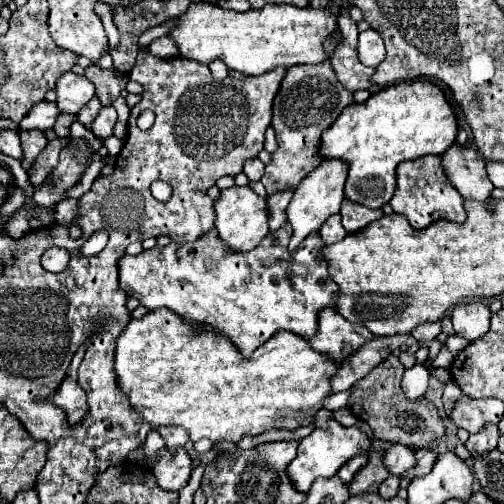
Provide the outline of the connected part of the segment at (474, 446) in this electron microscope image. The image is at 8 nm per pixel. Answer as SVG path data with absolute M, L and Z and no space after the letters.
M484 424L478 434L472 434L472 436L468 438L466 448L468 448L468 452L470 452L472 456L476 456L476 454L482 454L482 452L488 452L488 450L496 448L498 438L500 438L498 424Z

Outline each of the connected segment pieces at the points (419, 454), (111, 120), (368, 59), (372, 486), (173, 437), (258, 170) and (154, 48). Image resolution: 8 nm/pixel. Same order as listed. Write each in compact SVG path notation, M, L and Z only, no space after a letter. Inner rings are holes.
M416 450L416 466L406 470L400 478L414 478L414 476L424 476L428 474L428 470L432 470L432 462L436 460L436 452L432 450Z
M106 106L106 108L100 110L98 118L92 122L90 128L92 128L92 132L94 132L96 138L104 140L104 138L110 138L110 136L114 134L114 124L116 124L116 120L118 120L118 114L116 114L114 106Z
M368 28L366 32L360 32L358 36L358 58L364 66L372 66L376 68L382 60L384 60L386 52L384 52L384 42L382 42L382 36Z
M372 452L368 454L368 464L354 476L354 480L348 484L350 496L360 496L360 494L368 494L368 492L378 492L380 482L384 482L388 478L388 470L382 464L380 452Z
M170 426L170 428L158 428L160 436L166 440L166 448L176 452L180 448L184 448L184 444L188 442L188 434L180 428L180 426Z
M250 158L244 162L244 174L248 176L248 180L260 180L264 174L264 164L260 158Z
M162 36L158 40L154 40L150 46L148 46L148 52L156 58L166 58L166 56L176 56L176 46L172 46L172 38L168 36Z

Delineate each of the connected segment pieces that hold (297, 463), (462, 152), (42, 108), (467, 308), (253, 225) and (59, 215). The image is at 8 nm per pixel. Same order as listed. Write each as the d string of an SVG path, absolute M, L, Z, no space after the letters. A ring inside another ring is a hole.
M328 420L326 428L316 428L306 438L300 440L298 454L286 466L286 474L288 474L288 478L292 480L292 484L298 492L308 492L316 478L320 478L320 476L332 478L336 474L336 470L344 462L348 462L348 458L352 458L358 452L368 452L368 450L370 450L370 442L368 442L368 436L362 430L358 430L356 426L346 428L346 426L338 424L336 420Z
M454 142L440 160L448 182L452 182L466 200L486 200L492 194L494 184L488 180L486 162L478 150Z
M38 102L36 106L32 106L32 110L26 114L26 118L20 122L20 128L38 128L42 132L52 130L56 120L60 116L60 110L54 102Z
M484 302L458 304L452 312L454 332L474 342L490 330L490 310Z
M232 186L220 192L220 198L214 200L214 228L218 230L218 240L224 242L234 252L248 252L260 244L268 234L266 220L266 198L260 198L250 186Z
M62 200L56 206L56 222L70 224L76 218L76 212L78 212L78 206L76 204L78 204L78 200Z

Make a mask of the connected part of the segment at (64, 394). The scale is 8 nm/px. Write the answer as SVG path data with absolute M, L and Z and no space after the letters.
M82 344L76 354L72 356L72 362L68 366L68 372L66 372L66 378L62 380L62 384L56 388L56 392L52 396L48 396L46 400L50 400L54 406L62 408L64 414L66 414L66 420L70 426L76 426L80 424L86 414L88 414L88 394L86 390L78 384L78 366L80 366L80 360L82 360L82 354L86 352L86 344Z

